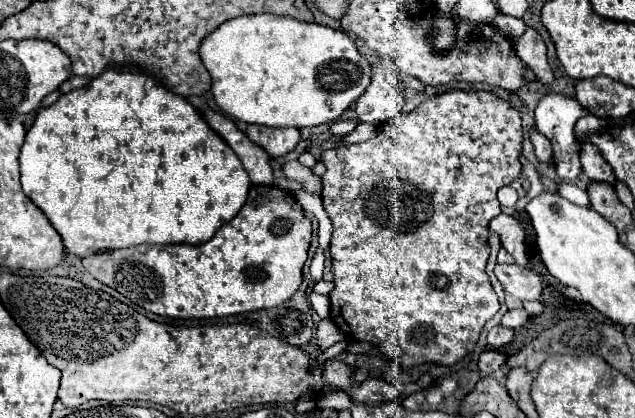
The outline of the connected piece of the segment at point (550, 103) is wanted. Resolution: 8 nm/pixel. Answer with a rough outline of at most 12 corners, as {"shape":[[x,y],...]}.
{"shape":[[546,93],[536,105],[536,129],[554,147],[556,173],[580,175],[574,125],[588,115],[574,97]]}

